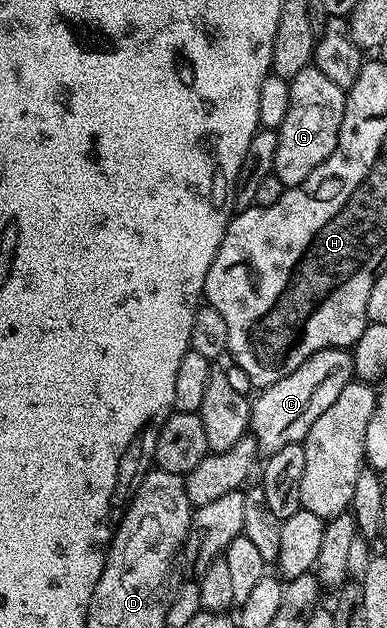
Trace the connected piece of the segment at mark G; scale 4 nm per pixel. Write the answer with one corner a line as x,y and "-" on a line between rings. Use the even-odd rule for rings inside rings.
314,65
301,69
301,73
289,82
289,113
285,113
285,121
281,121
277,129
279,136
273,172
283,182
284,188
301,185
301,181
305,181
305,177
309,177
309,173
313,173
313,169
333,153
347,104
344,88
333,85
333,81
329,81
329,77

